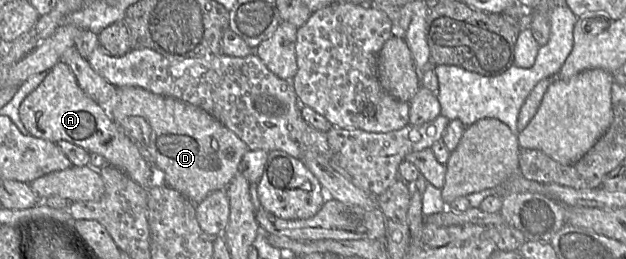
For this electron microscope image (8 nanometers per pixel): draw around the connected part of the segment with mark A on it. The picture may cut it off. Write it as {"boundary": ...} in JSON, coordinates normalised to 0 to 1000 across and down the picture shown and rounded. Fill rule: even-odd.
{"boundary":[[[102,236],[89,247],[70,313],[32,402],[30,452],[43,514],[83,552],[107,544],[142,591],[165,602],[174,629],[230,726],[262,710],[224,571],[184,475],[176,436],[144,378],[125,328],[110,251]]]}

